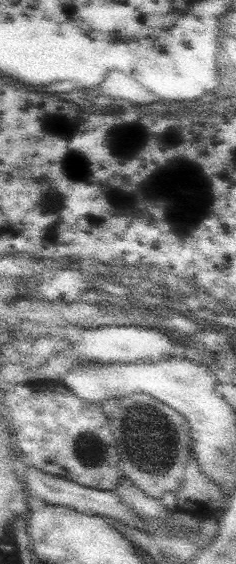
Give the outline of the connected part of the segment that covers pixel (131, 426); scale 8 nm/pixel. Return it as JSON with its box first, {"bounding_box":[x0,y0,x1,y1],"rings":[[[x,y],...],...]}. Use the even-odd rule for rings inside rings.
{"bounding_box":[100,393,190,499],"rings":[[[148,393],[106,399],[100,407],[108,417],[116,451],[120,455],[120,467],[130,483],[154,499],[160,499],[168,491],[178,493],[184,483],[184,469],[190,457],[190,425],[186,419],[176,409],[164,405]]]}

